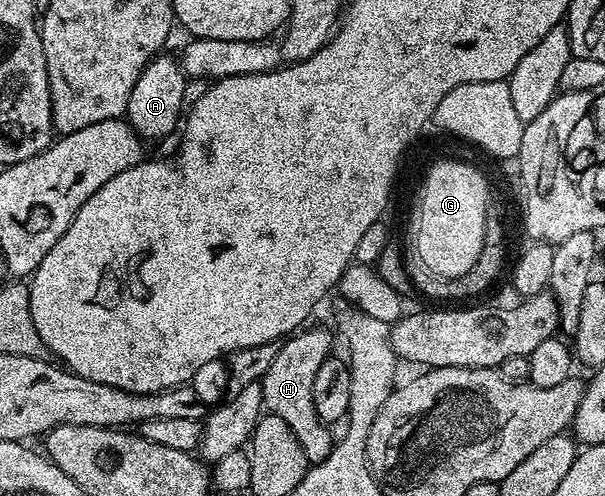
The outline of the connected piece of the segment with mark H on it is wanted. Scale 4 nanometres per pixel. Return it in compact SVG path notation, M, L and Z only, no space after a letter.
M312 325L285 338L277 346L274 361L258 384L262 389L264 411L282 417L282 421L290 425L290 433L294 433L298 445L302 445L302 453L308 458L309 464L326 461L326 457L330 457L334 442L333 428L322 422L314 409L314 377L318 377L322 361L326 361L333 354L332 337L334 338L334 335L331 330L323 331L322 328Z

